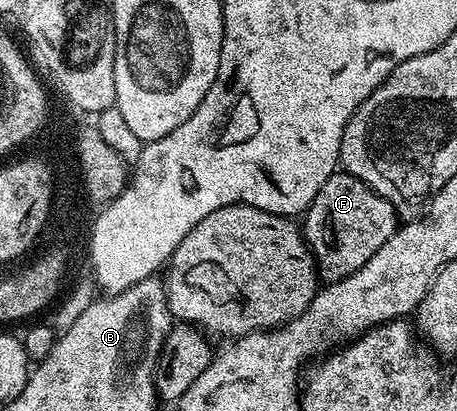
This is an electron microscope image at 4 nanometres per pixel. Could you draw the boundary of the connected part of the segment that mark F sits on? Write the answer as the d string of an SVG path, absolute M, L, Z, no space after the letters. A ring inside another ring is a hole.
M344 169L323 181L323 189L315 193L315 201L303 212L304 219L305 241L325 283L338 283L343 277L363 269L363 265L387 245L399 226L399 216L393 206Z

